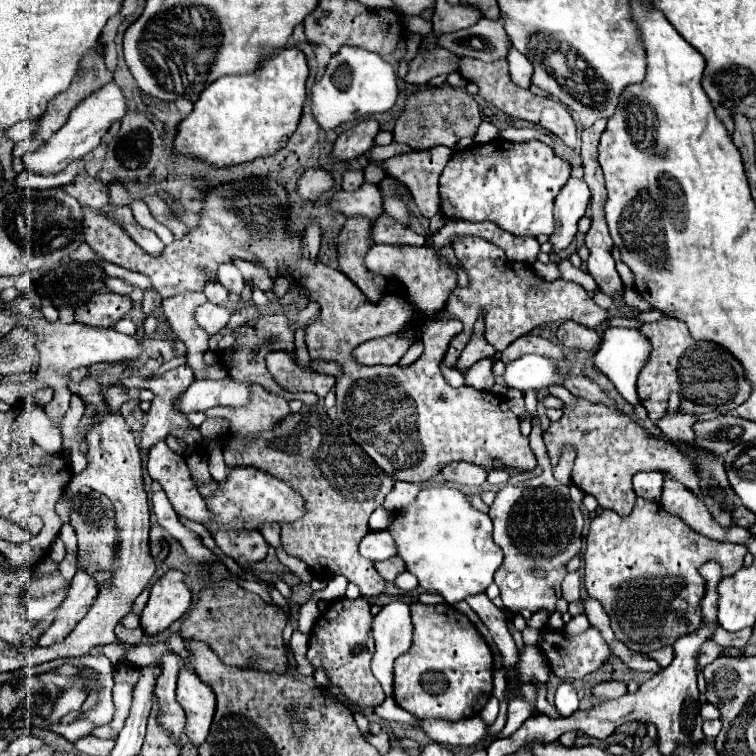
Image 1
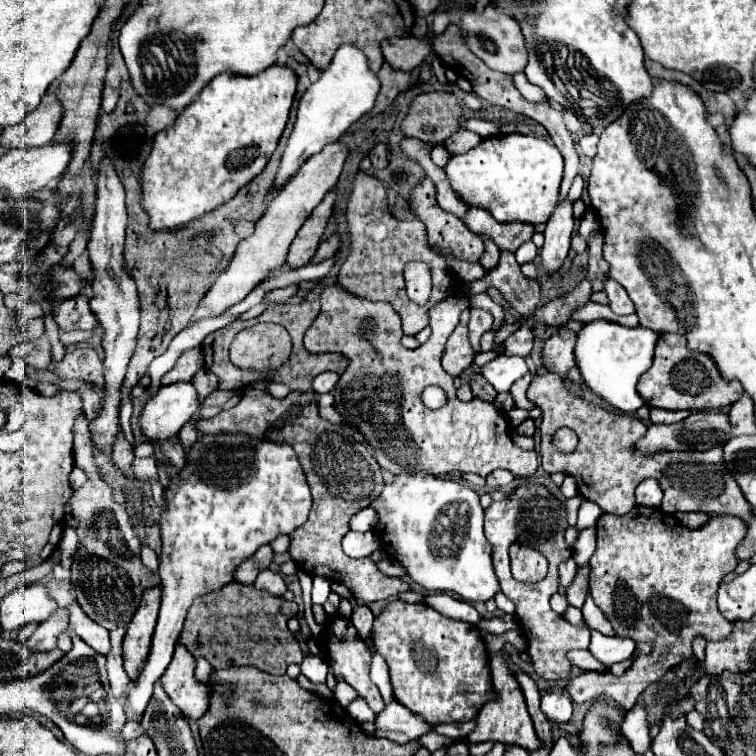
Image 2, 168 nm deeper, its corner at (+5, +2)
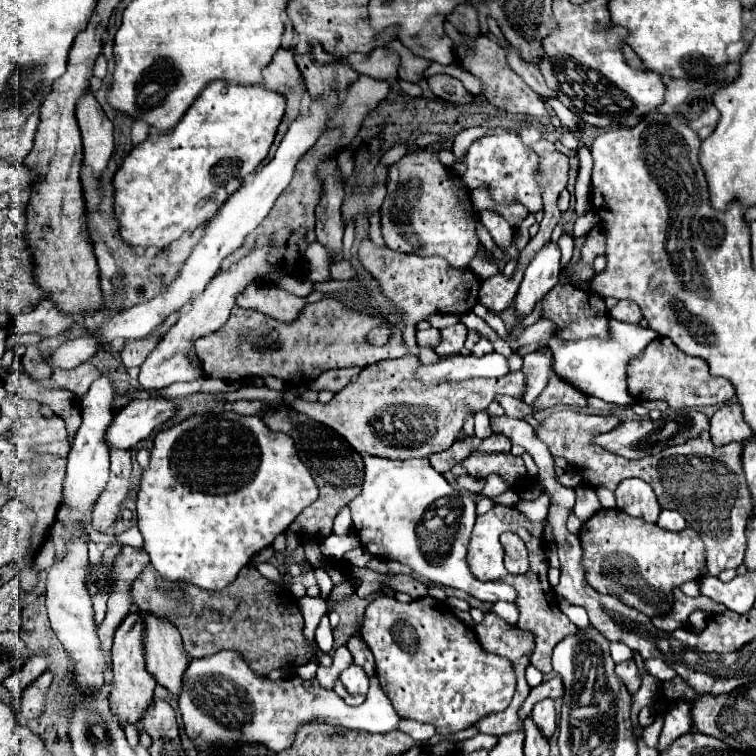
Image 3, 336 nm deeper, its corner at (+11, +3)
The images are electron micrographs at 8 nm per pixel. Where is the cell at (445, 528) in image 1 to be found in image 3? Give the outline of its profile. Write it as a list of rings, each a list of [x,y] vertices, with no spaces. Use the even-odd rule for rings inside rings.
[[[364,457],[364,467],[362,493],[348,507],[352,509],[354,529],[370,555],[400,561],[408,565],[414,575],[464,591],[480,601],[494,603],[516,599],[516,591],[510,585],[480,581],[470,571],[466,555],[476,521],[476,501],[470,495],[454,489],[432,469],[428,459],[392,461]]]

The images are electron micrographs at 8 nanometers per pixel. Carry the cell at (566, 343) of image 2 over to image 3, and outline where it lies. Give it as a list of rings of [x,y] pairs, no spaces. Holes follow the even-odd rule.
[[[550,349],[534,351],[534,353],[528,353],[524,357],[522,371],[528,377],[528,393],[522,397],[522,401],[526,405],[530,405],[544,391],[544,387],[548,385],[548,379],[554,373],[554,365],[552,363],[554,363],[554,357],[552,357]]]

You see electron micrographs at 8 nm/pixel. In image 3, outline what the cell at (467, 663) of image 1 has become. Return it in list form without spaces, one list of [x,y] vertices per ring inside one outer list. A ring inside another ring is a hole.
[[[386,595],[376,597],[366,607],[360,635],[374,653],[380,687],[384,689],[384,693],[388,693],[396,713],[400,713],[402,719],[414,719],[418,723],[436,725],[436,731],[440,735],[462,731],[488,713],[504,711],[514,695],[516,679],[510,663],[504,657],[484,653],[474,629],[464,625],[444,601],[438,601],[434,597],[422,597],[410,603],[400,603],[394,597]]]

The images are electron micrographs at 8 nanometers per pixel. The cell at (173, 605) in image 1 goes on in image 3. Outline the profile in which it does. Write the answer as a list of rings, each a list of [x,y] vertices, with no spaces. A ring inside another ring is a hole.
[[[132,613],[120,623],[114,645],[112,645],[112,691],[110,691],[110,707],[118,715],[120,723],[130,721],[136,723],[142,717],[142,711],[152,703],[156,681],[146,671],[146,659],[144,659],[144,619],[140,617],[136,623],[132,623]]]

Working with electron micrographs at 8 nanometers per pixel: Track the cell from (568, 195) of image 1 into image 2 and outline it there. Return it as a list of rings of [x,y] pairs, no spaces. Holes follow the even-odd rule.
[[[564,200],[556,206],[554,214],[550,216],[546,230],[544,230],[544,246],[540,248],[542,270],[544,274],[556,274],[570,250],[570,238],[574,230],[574,216],[572,216],[572,202]]]

